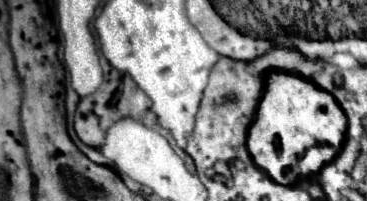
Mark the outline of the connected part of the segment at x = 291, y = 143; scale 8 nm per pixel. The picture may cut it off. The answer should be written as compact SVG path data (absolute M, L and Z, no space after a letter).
M267 72L255 118L247 134L247 150L255 164L279 184L295 184L311 172L319 172L327 160L335 158L343 144L347 118L339 102L311 80L293 72Z

